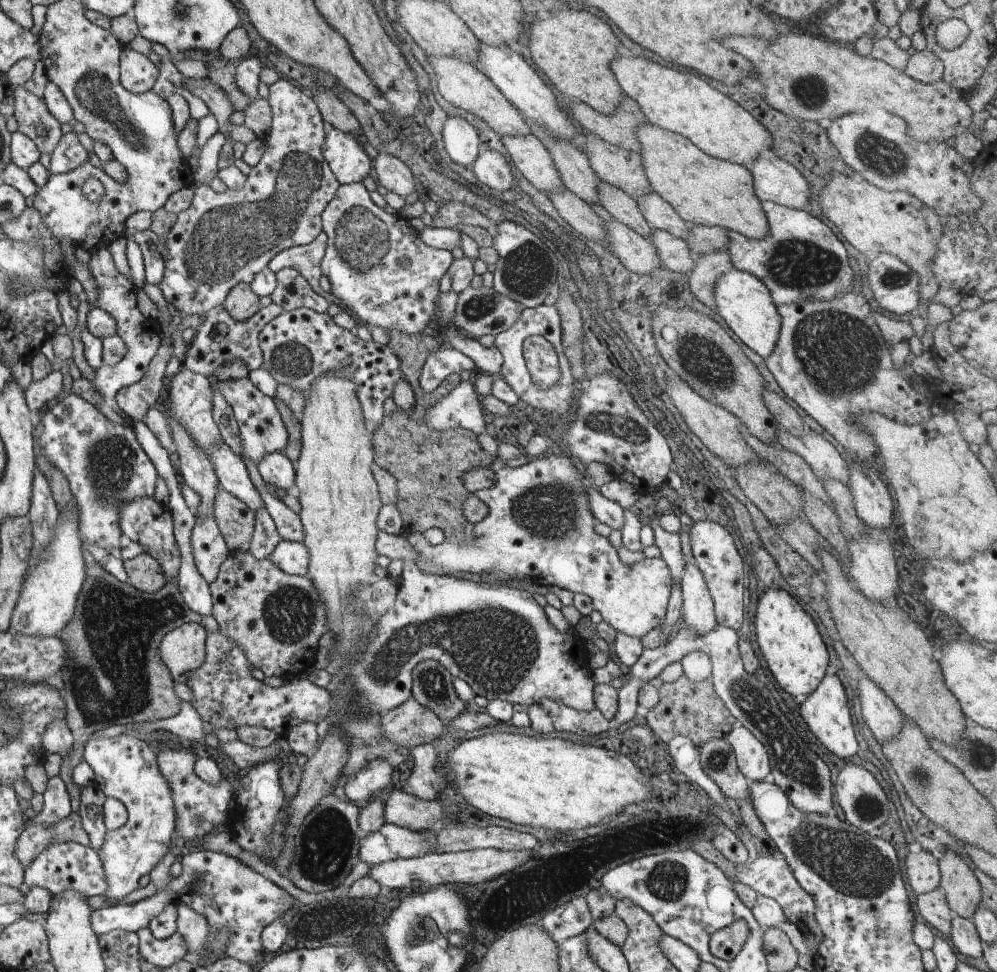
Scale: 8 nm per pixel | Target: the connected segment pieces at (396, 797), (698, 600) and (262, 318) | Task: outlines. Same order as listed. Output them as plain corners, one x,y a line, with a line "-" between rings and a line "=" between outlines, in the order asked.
395,789
384,804
384,822
408,828
412,831
426,831
444,816
444,804
437,799
420,800
405,791
=
696,562
685,564
681,591
683,592
682,617
686,620
686,624
696,628
700,633
714,630
717,626
714,600
=
272,303
249,320
236,321
222,305
210,310
204,316
204,322
198,328
192,344
187,348
188,351
181,357
182,366
208,378
215,376
219,366
232,360
242,360
248,366
249,372
260,369
264,364
264,353
260,346
261,333
283,312
280,305

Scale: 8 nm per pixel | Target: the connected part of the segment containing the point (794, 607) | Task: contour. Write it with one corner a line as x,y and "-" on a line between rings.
778,586
766,590
758,600
754,628
765,666
782,689
798,700
812,694
826,674
829,656
826,641
820,636
810,614
804,612
802,606

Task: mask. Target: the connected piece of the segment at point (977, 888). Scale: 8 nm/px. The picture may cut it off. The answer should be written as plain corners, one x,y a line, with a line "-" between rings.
948,850
938,861
940,888
955,916
974,920
981,906
981,886
971,866
956,852

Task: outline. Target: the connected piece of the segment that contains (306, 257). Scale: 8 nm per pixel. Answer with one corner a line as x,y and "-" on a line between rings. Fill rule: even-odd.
320,232
318,237
308,245
295,245
293,248
285,249
274,256
273,260
270,260
270,269
277,274
282,268
294,268
308,282
314,292
318,292
320,296
324,296
332,304
342,304
332,294
332,291
326,292
319,286
320,264
325,256
327,241
325,232

